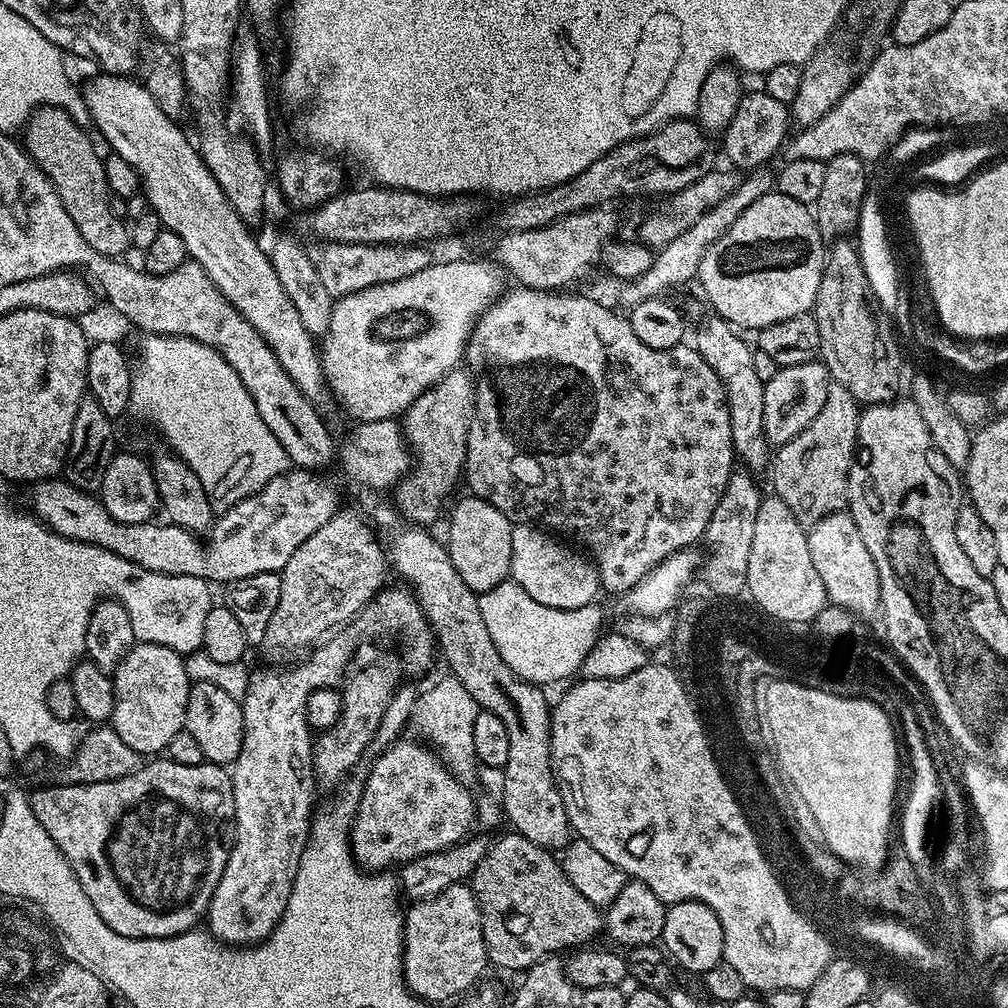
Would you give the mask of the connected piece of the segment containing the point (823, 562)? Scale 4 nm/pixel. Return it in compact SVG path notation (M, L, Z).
M847 510L830 514L811 525L807 534L810 558L814 558L814 567L822 577L822 586L826 586L829 601L857 618L877 615L880 612L878 566L874 566L874 558L870 558L870 550L866 550L866 542L862 542L862 534L858 534L851 514Z

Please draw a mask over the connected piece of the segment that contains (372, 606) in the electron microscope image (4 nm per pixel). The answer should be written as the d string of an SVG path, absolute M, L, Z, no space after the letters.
M408 586L399 587L381 588L376 598L364 607L355 622L329 635L323 646L313 647L303 657L305 660L301 664L296 664L293 668L260 668L248 680L248 689L245 690L244 696L242 695L244 706L242 750L238 750L238 758L230 766L236 811L234 843L228 851L226 870L222 870L222 878L214 890L206 917L207 931L225 944L251 946L265 940L282 918L286 902L290 902L294 874L298 874L298 862L308 841L308 829L314 815L312 794L316 788L318 789L318 781L312 771L314 732L308 727L306 718L306 702L310 694L319 688L336 688L345 679L350 668L348 663L356 652L356 643L359 642L363 632L368 636L396 636L401 650L404 651L402 668L407 675L408 672L412 676L422 675L431 666L432 655L434 657L437 655L438 645L415 592Z

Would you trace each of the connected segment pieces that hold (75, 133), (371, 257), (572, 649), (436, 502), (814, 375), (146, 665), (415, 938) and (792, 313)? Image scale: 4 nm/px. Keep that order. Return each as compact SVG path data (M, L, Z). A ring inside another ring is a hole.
M40 107L27 120L22 132L22 144L32 161L50 178L54 190L58 190L58 198L62 198L66 214L74 218L78 234L82 234L82 238L86 238L86 242L90 242L98 254L120 258L125 255L124 251L129 251L130 228L121 217L114 214L114 197L106 182L104 156L96 153L86 133L86 128L75 121L67 110Z
M320 242L315 245L312 260L316 263L318 279L326 286L326 294L333 298L349 296L386 282L398 282L418 270L426 270L434 256L424 246L397 246L395 244L333 244Z
M511 578L494 586L494 590L479 593L479 597L482 619L486 621L486 631L494 646L498 646L498 654L502 654L506 666L510 666L518 678L537 686L556 684L559 680L571 681L580 672L586 654L590 654L594 642L605 627L604 612L599 608L599 603L578 606L578 610L554 610L554 606L542 606L542 602L534 602L534 598L530 598L530 594L526 594L526 590L522 590L522 586L515 584Z
M464 370L442 377L405 410L402 417L404 439L408 441L415 467L394 488L394 504L405 521L416 526L432 526L439 518L444 499L451 494L456 479L461 479L468 453L468 430L475 414L476 385Z
M819 359L802 362L798 366L779 367L774 378L764 382L762 426L769 445L779 446L790 442L790 438L802 434L802 430L806 430L806 426L810 426L810 422L814 422L814 418L818 418L818 410L822 410L822 405L826 403L826 394L833 382L832 377L828 375L828 368Z
M137 642L131 650L122 658L115 672L111 673L112 690L114 692L114 710L110 726L130 746L130 750L139 752L141 757L152 758L163 753L167 749L170 738L174 734L185 731L184 719L186 718L186 702L188 701L188 668L184 665L185 657L172 648L161 644L146 644Z
M464 882L451 884L430 898L415 901L411 907L404 914L404 981L408 989L432 1006L443 1000L455 1001L475 989L478 984L476 979L483 974L484 967L489 967L490 961L482 934L480 907L471 887Z
M773 190L765 194L764 197L758 198L750 206L747 206L746 210L743 210L742 214L738 216L738 220L706 250L705 256L701 260L698 283L700 282L700 288L704 291L705 298L712 303L711 311L715 315L721 316L737 329L753 328L753 330L759 330L766 326L774 326L774 322L786 322L786 318L794 318L803 312L811 313L815 309L818 286L824 277L825 259L826 241L824 235L818 230L813 209L802 202L794 202L794 198L786 198L786 194Z

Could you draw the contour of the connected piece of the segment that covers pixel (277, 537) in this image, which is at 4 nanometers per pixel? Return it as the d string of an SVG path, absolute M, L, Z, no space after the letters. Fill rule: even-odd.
M306 468L286 470L274 477L261 492L225 507L221 511L224 513L215 517L206 536L208 541L203 544L197 533L187 532L177 524L118 522L93 493L78 490L63 478L42 480L33 483L31 488L31 511L59 536L97 544L163 576L193 576L206 582L217 580L221 586L238 578L250 578L250 574L280 573L286 562L290 562L290 554L294 554L314 530L320 530L338 511L336 488L324 474Z

